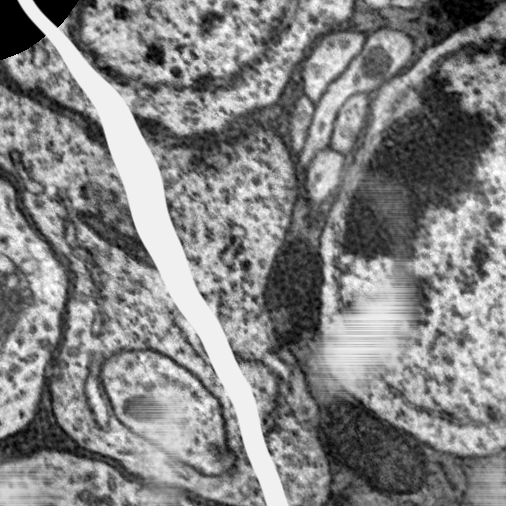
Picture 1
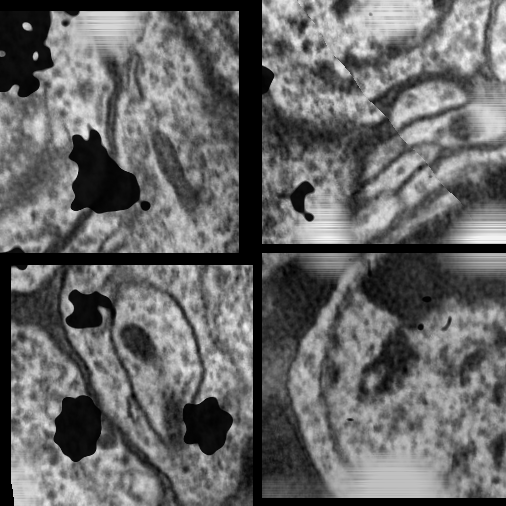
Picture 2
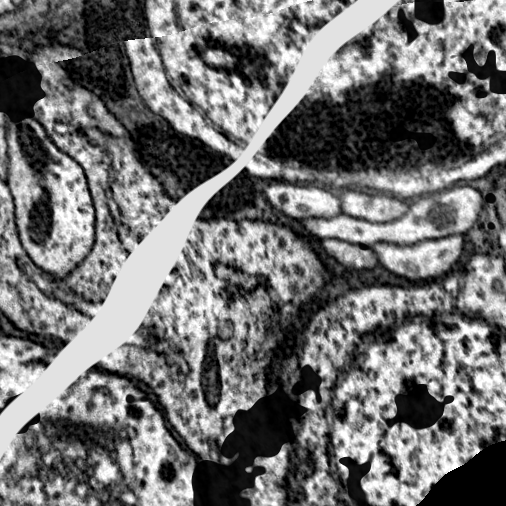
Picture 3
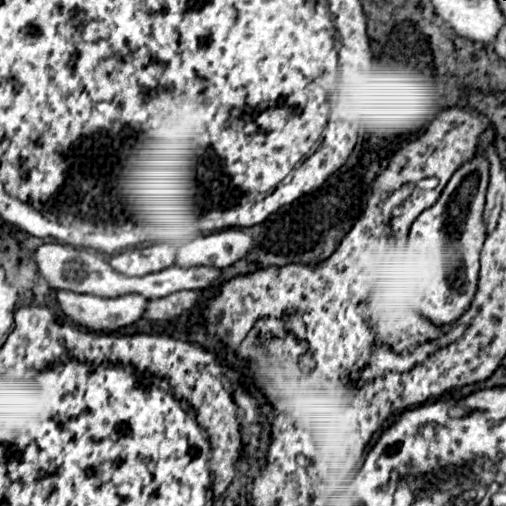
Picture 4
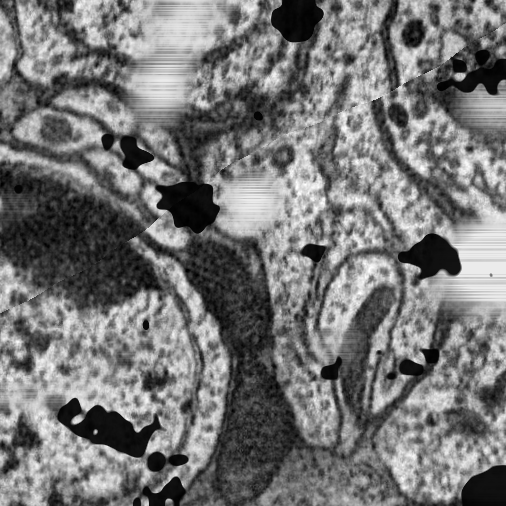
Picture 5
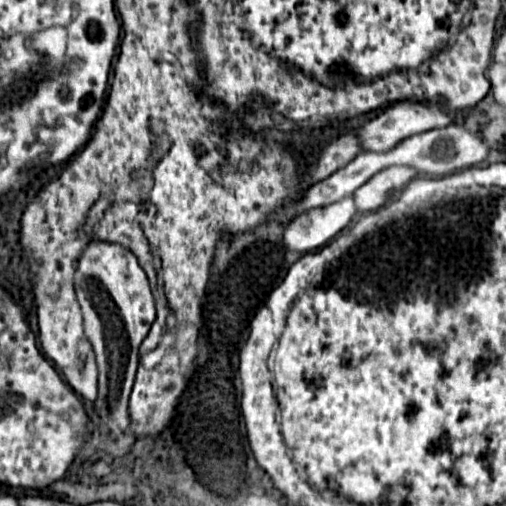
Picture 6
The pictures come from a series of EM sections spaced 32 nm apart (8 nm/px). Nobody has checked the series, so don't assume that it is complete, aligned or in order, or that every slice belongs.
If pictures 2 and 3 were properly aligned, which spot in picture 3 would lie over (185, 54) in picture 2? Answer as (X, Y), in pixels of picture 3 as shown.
(283, 460)

